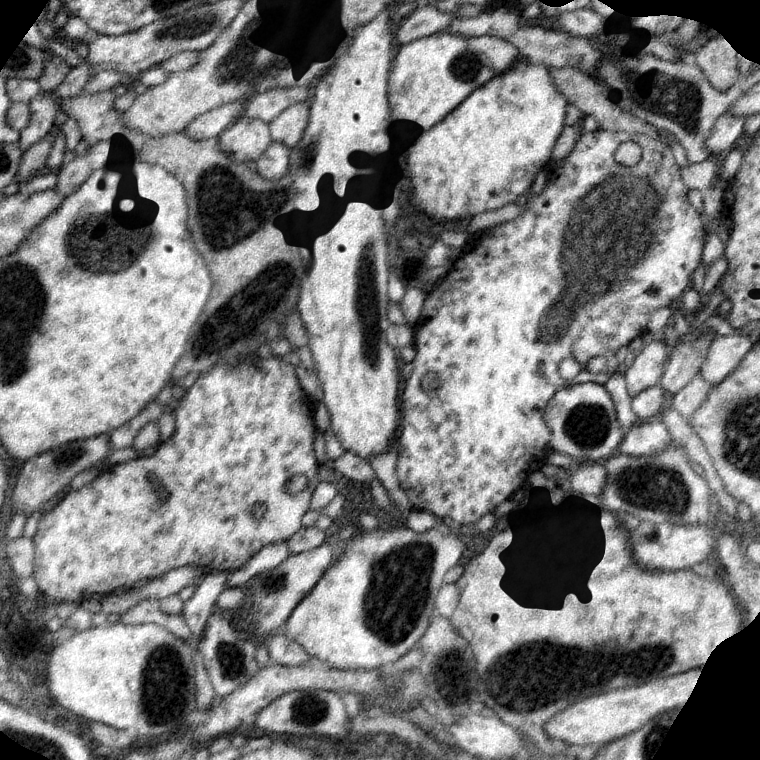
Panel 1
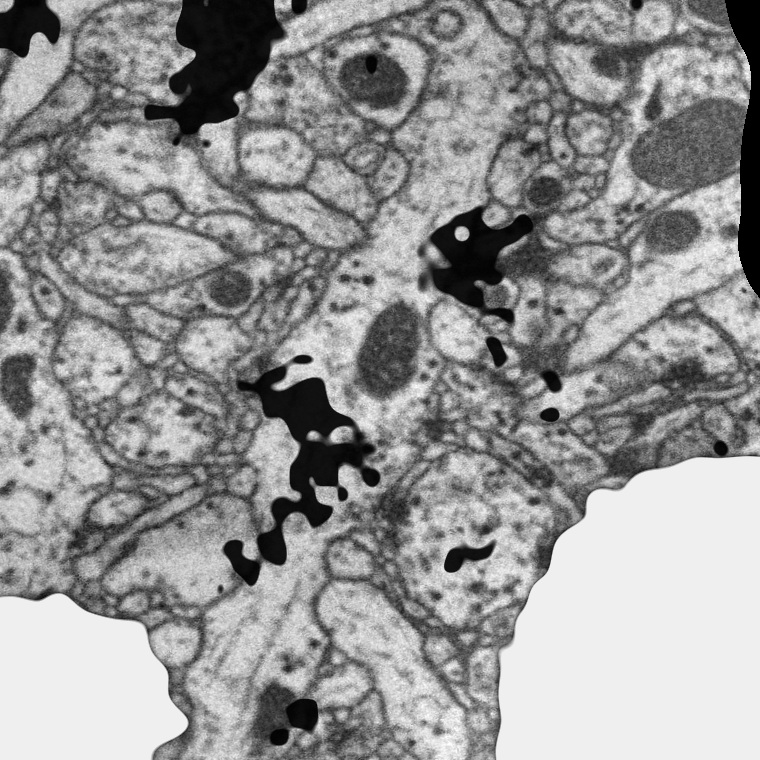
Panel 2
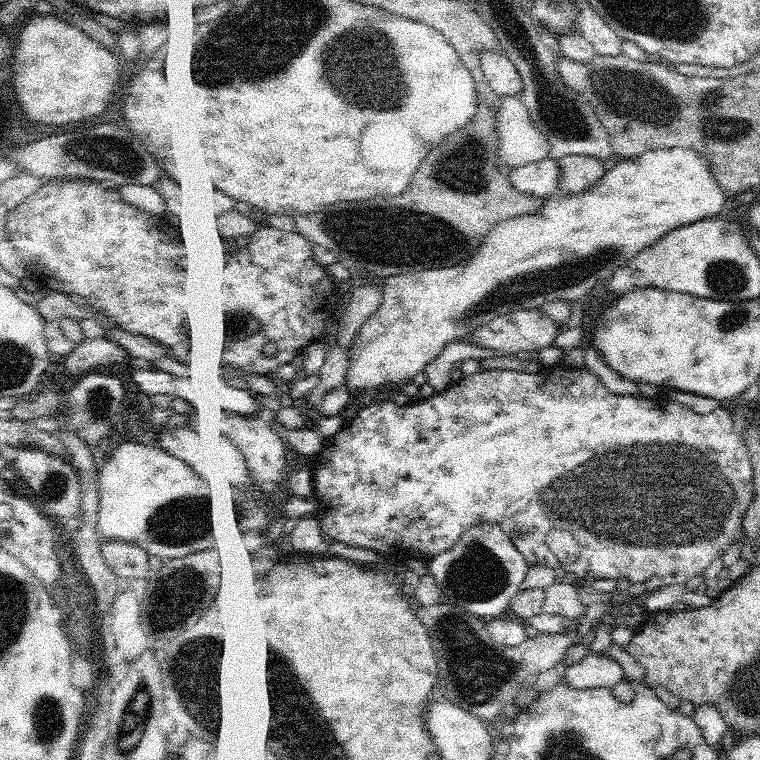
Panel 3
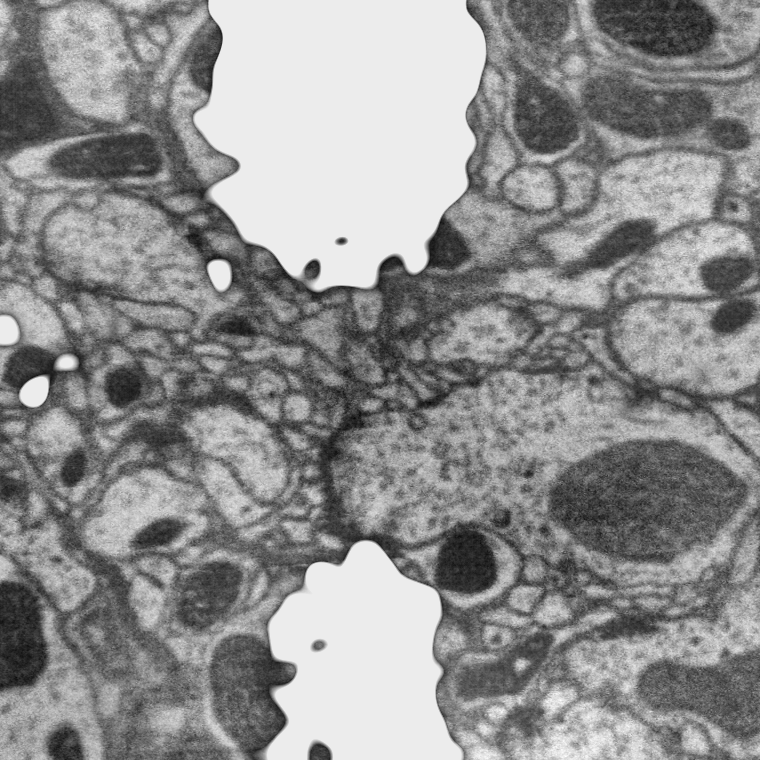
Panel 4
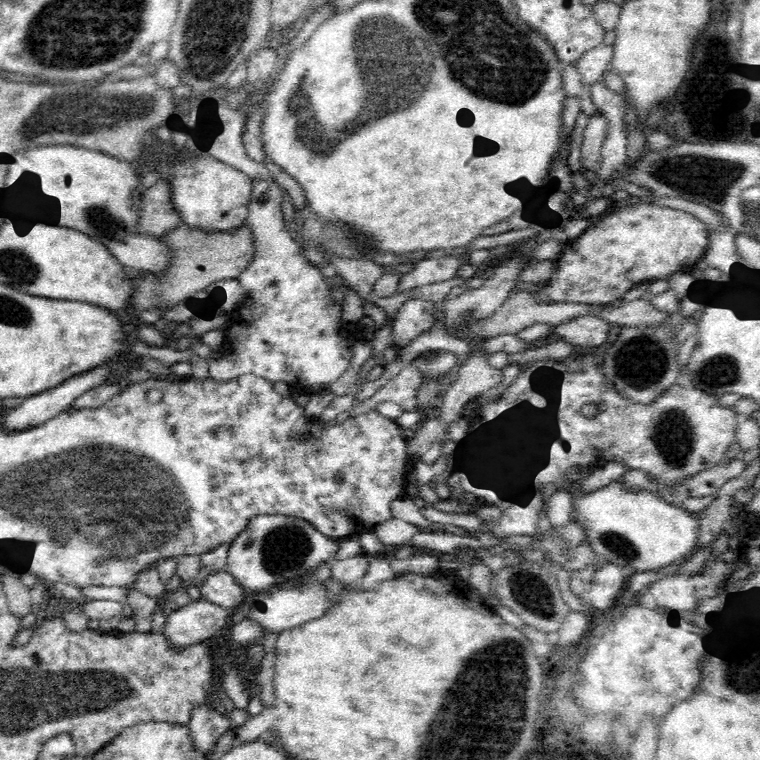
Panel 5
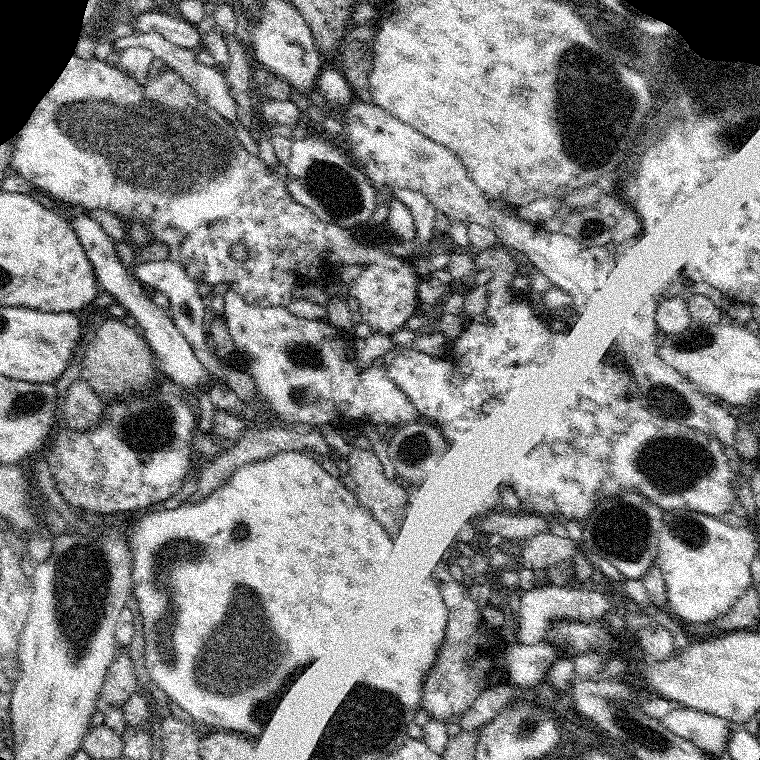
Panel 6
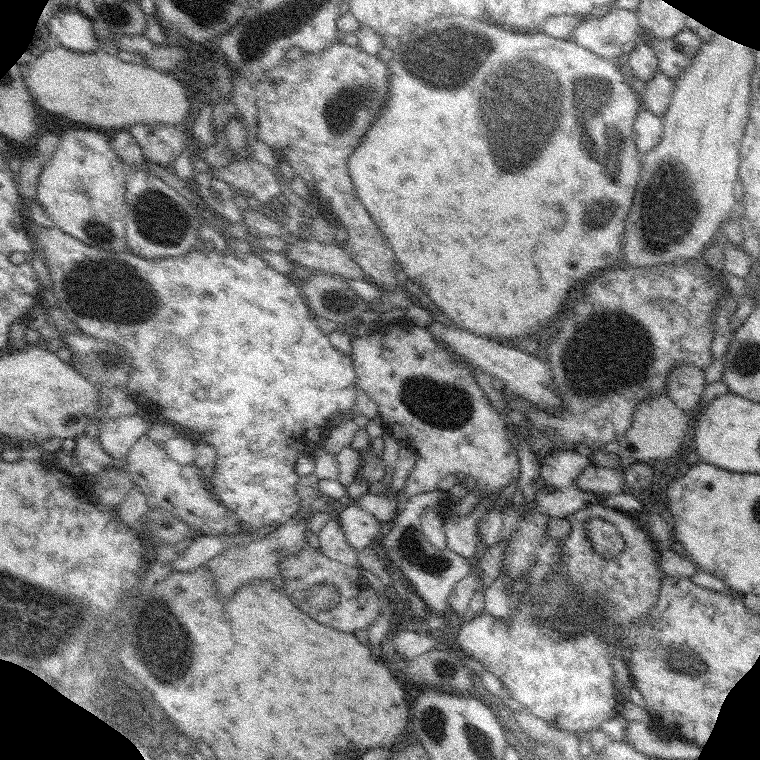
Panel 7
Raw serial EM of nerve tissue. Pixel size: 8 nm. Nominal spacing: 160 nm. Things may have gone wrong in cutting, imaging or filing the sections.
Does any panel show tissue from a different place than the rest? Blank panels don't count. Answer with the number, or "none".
2

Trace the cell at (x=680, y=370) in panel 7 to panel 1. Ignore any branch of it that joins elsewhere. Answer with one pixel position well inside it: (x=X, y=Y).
(x=288, y=128)

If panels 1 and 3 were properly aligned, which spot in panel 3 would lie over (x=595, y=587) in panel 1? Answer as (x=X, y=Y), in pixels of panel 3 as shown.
(x=347, y=671)

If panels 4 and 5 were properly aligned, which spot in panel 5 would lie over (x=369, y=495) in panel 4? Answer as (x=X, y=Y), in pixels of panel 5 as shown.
(x=390, y=495)

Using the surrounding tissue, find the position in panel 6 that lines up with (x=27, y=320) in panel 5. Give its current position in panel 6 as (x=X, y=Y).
(x=28, y=283)

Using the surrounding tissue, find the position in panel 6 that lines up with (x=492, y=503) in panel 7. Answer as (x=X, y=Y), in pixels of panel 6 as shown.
(x=248, y=252)

